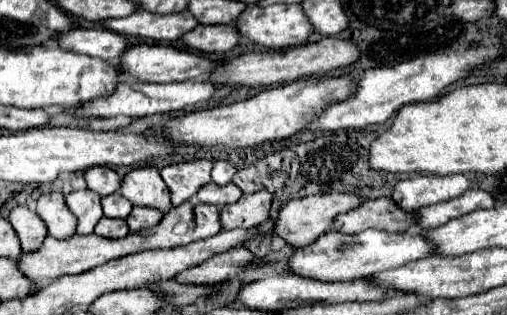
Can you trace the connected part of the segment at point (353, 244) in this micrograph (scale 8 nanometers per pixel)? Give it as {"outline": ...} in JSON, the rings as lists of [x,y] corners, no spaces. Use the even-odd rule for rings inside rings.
{"outline":[[[367,229],[361,233],[341,233],[341,231],[327,231],[327,235],[321,235],[317,241],[313,241],[307,247],[295,249],[295,253],[289,257],[289,271],[293,275],[315,279],[315,281],[351,281],[351,279],[363,279],[377,271],[385,271],[391,267],[399,267],[401,263],[409,263],[411,259],[423,259],[431,257],[433,249],[421,235],[411,235],[415,231],[407,233],[389,233],[379,229]]]}

